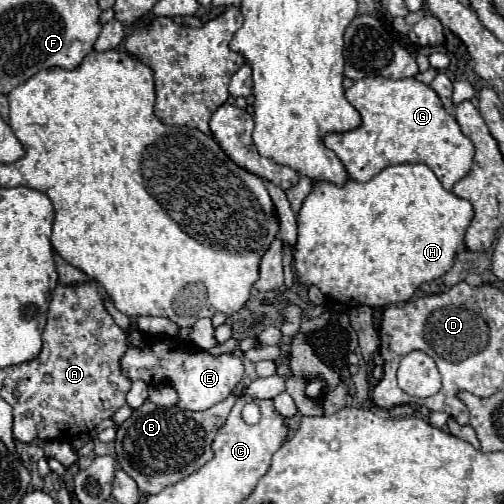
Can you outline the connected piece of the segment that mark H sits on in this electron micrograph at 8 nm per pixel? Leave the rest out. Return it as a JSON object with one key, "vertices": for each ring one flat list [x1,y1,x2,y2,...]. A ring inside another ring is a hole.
{"vertices":[[392,165,366,183,348,181,344,187,316,183,298,213,298,243,294,247,294,269,300,283,316,285,326,297,344,305,386,307,408,301,414,291,428,281,448,273,454,265,456,249,474,217,470,201,446,191,430,167]]}

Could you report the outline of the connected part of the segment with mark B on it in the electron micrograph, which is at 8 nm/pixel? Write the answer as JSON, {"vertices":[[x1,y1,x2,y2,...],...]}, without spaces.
{"vertices":[[274,375,266,379,254,379,250,385,228,395,224,401,216,403,212,409,194,413,180,407,160,407,146,401,138,407,130,419,126,419,116,431,116,461,120,467,136,481,138,489,146,495,156,495,168,485,192,475,212,459,212,441,216,431,224,425,230,409,234,407,238,395,250,395,252,399,274,399,284,391,284,379]]}

